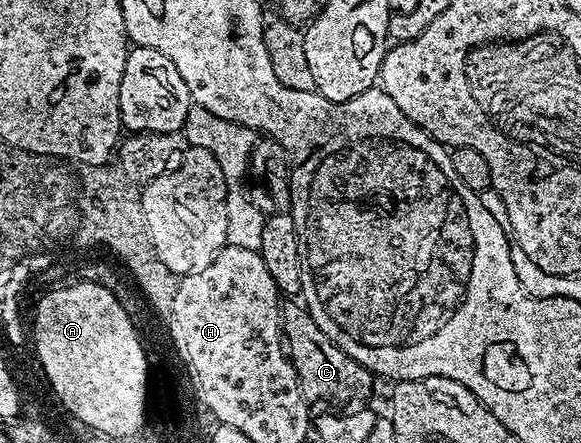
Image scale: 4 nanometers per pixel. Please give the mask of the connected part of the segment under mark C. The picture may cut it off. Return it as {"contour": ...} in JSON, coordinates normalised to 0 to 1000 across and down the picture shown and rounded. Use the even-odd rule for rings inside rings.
{"contour":[[[497,684],[484,702],[484,749],[491,763],[491,786],[504,813],[508,837],[518,858],[518,880],[527,905],[608,905],[628,896],[645,862],[644,844],[627,833],[618,817],[604,810],[583,781],[535,720],[532,700],[518,684]],[[511,686],[511,688],[504,688]]]}

